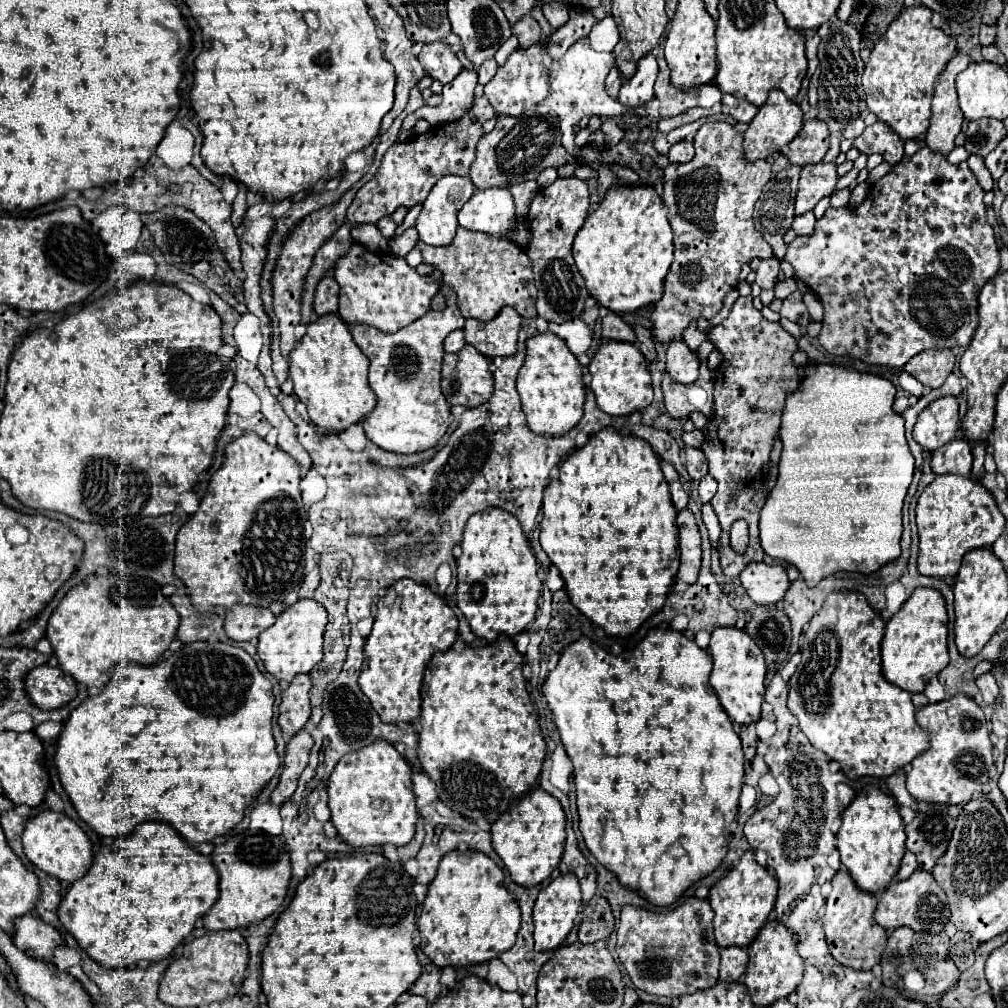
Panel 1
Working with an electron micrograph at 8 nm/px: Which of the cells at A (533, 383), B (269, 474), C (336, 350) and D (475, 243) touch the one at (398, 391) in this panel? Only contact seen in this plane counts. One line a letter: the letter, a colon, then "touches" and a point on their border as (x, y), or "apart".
A: apart
B: apart
C: touches (366, 373)
D: touches (457, 299)

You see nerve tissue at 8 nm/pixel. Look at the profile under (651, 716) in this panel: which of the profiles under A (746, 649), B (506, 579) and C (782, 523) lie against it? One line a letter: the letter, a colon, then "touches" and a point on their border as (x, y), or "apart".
A: touches (715, 691)
B: apart
C: apart

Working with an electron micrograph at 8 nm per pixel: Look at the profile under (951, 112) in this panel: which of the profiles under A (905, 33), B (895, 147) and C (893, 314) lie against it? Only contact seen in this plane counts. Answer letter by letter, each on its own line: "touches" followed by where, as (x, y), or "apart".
A: touches (933, 93)
B: apart
C: touches (935, 150)

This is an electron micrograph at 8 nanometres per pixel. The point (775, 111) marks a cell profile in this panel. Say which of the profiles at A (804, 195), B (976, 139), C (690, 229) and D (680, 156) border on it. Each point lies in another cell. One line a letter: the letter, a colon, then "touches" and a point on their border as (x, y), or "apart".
A: apart
B: apart
C: touches (744, 152)
D: apart

